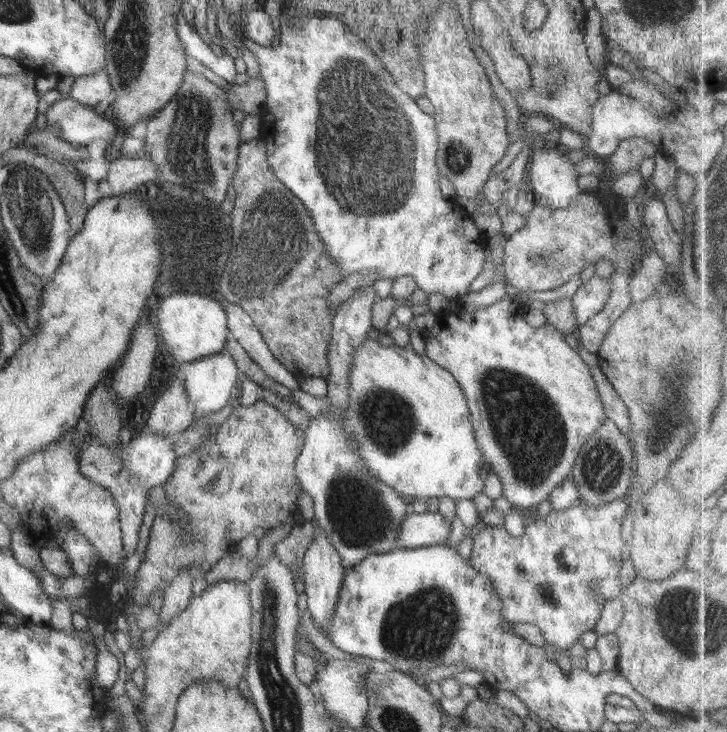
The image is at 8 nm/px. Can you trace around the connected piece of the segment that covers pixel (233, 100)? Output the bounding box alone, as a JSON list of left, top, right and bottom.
[228,78,266,114]

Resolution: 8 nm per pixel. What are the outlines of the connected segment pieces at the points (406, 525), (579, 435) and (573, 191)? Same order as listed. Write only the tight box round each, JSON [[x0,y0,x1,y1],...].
[[397,511,451,548],[421,296,607,513],[530,148,582,208]]

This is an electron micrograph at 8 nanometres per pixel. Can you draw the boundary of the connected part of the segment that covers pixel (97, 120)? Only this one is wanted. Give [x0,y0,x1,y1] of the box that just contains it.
[45,96,116,148]

